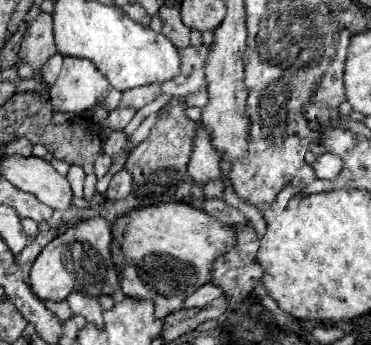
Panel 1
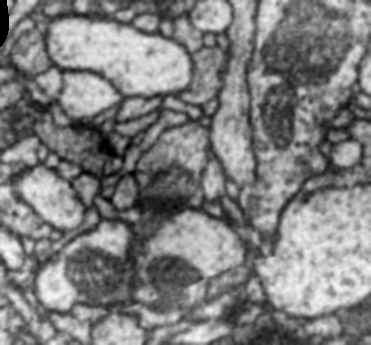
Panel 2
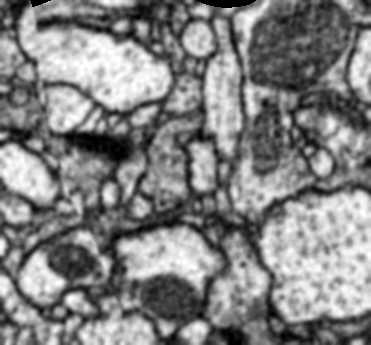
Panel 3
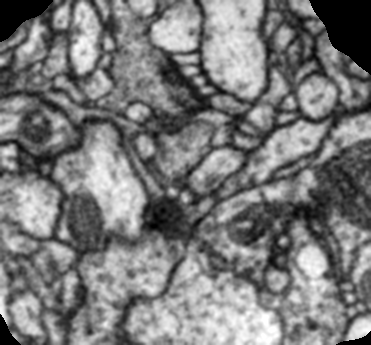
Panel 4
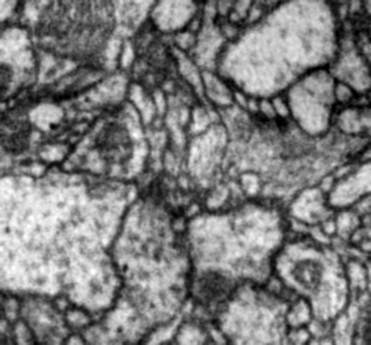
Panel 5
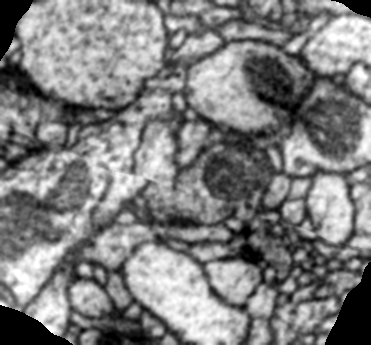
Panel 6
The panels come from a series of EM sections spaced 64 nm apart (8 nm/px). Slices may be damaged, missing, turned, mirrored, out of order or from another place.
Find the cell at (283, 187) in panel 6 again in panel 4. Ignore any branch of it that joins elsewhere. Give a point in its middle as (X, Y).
(143, 142)

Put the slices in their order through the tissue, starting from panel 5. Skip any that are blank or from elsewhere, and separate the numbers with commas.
5, 4, 3, 1, 2, 6

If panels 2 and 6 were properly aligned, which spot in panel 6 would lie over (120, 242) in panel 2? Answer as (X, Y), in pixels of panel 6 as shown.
(301, 145)

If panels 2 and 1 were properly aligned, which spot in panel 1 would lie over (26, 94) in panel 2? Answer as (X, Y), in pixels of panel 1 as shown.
(27, 86)

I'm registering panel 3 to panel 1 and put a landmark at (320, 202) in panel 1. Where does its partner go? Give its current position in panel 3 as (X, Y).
(322, 206)

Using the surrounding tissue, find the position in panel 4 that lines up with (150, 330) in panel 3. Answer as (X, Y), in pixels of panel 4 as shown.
(50, 216)

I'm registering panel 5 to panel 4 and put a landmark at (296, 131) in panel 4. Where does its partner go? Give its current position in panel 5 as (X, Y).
(156, 50)

